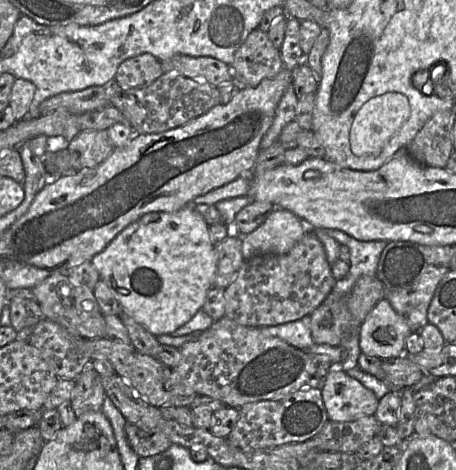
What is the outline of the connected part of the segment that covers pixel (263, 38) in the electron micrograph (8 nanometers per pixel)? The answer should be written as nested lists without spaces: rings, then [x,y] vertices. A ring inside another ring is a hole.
[[[256,28],[248,35],[244,43],[235,52],[230,67],[233,73],[233,80],[240,86],[256,87],[262,80],[277,75],[284,68],[284,63],[280,49],[277,49],[272,44],[267,32]]]

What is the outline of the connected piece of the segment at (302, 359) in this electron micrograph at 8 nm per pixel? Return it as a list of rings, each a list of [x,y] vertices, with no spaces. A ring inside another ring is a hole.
[[[224,316],[203,331],[196,339],[180,347],[181,361],[169,369],[169,377],[165,381],[165,389],[177,386],[191,388],[199,396],[209,396],[225,404],[226,407],[239,409],[245,404],[280,399],[283,396],[304,388],[318,387],[321,389],[323,379],[317,375],[317,365],[308,354],[280,338],[265,335],[259,327],[248,327],[236,323]]]

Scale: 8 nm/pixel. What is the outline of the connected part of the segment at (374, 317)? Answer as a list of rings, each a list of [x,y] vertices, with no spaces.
[[[383,298],[361,324],[359,346],[366,355],[382,360],[395,358],[406,351],[405,340],[412,332],[405,318]]]

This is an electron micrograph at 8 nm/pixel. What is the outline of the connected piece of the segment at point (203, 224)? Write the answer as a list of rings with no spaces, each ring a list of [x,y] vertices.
[[[185,205],[175,212],[152,212],[124,228],[91,262],[122,310],[154,336],[171,334],[187,323],[204,305],[217,274],[216,244],[211,241],[209,225],[196,208]]]

